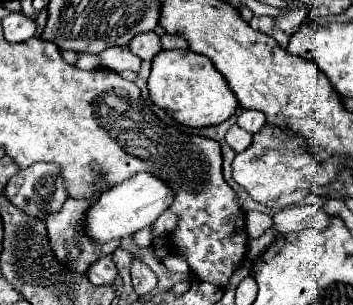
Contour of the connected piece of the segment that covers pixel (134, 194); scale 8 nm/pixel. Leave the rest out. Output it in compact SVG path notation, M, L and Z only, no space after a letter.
M138 173L126 183L118 183L118 187L112 187L104 191L96 205L90 207L88 219L86 219L86 233L96 243L106 243L112 239L122 239L130 233L136 233L148 225L152 225L174 201L174 191L156 175L150 173Z

